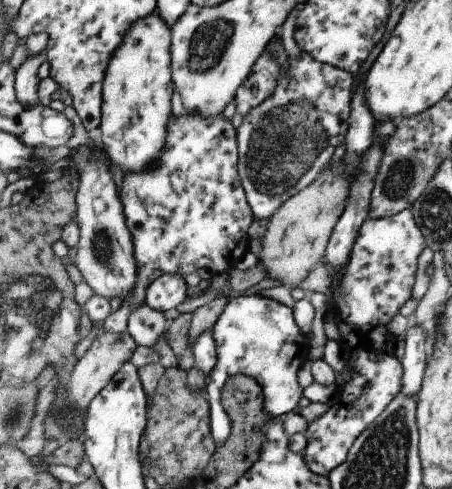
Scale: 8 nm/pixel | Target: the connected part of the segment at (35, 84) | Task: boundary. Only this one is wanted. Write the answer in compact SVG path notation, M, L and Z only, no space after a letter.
M43 50L37 56L30 58L16 72L16 89L17 100L23 104L29 104L31 108L39 102L39 68L43 62L48 61L47 50Z

